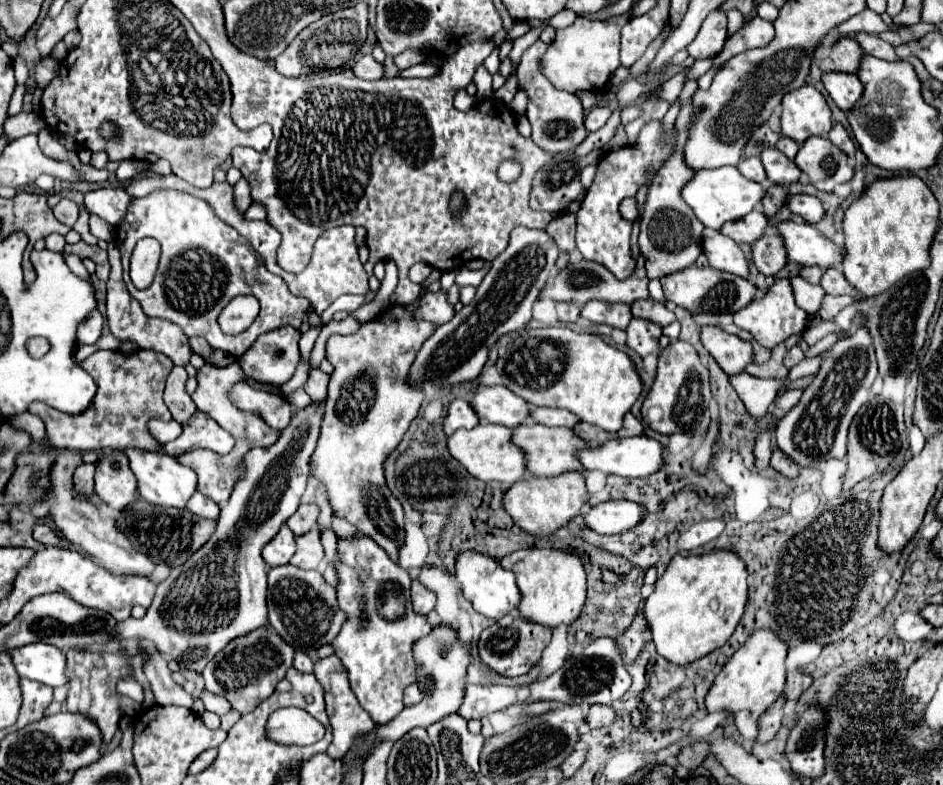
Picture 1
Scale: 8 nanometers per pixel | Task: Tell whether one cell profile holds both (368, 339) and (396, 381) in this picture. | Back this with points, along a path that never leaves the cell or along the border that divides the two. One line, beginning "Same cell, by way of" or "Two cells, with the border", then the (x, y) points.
Same cell, by way of (385, 370)

